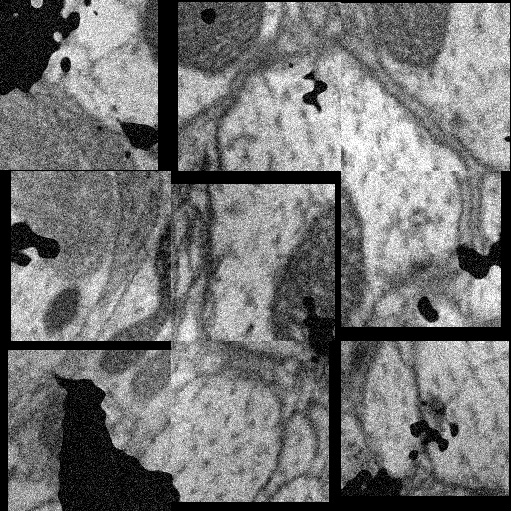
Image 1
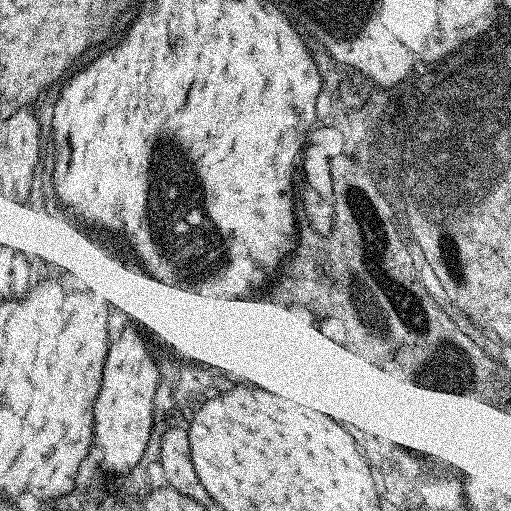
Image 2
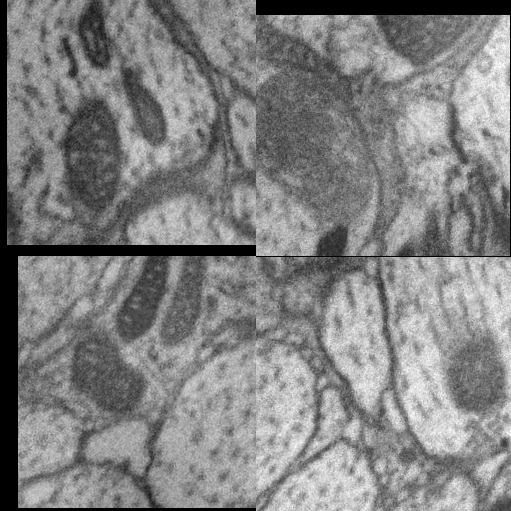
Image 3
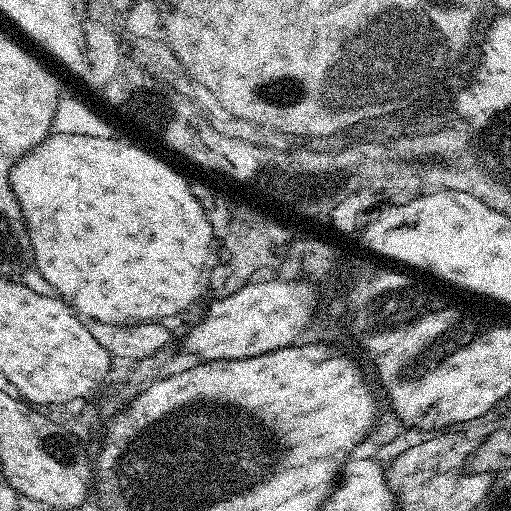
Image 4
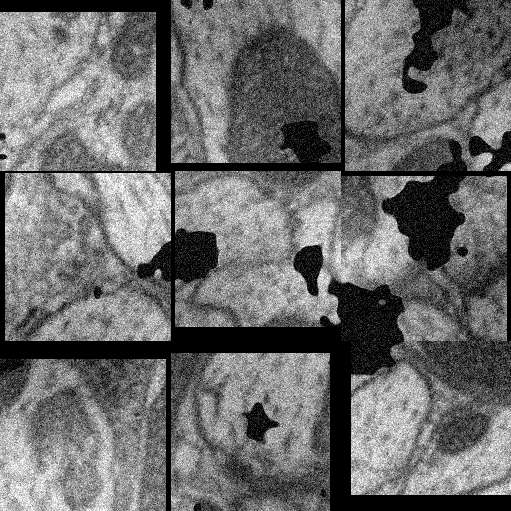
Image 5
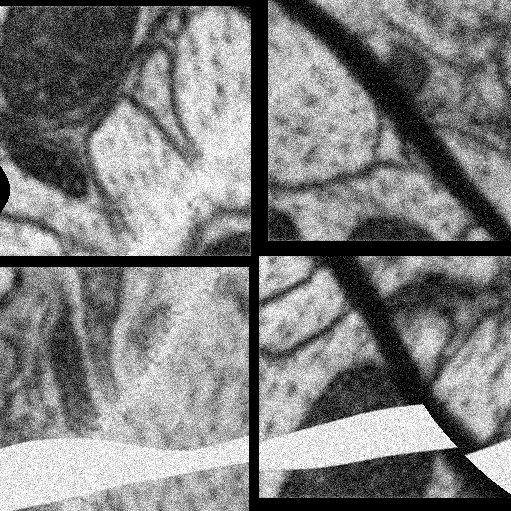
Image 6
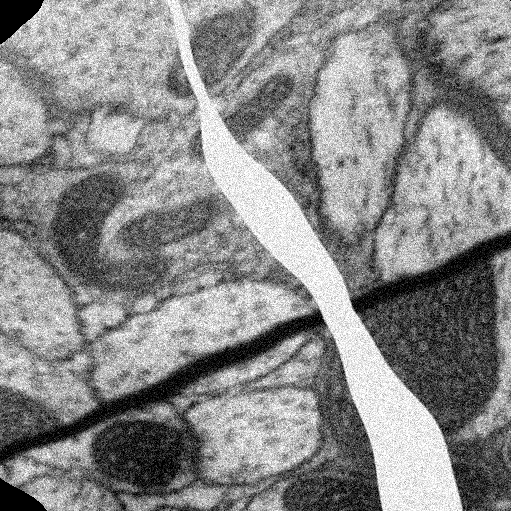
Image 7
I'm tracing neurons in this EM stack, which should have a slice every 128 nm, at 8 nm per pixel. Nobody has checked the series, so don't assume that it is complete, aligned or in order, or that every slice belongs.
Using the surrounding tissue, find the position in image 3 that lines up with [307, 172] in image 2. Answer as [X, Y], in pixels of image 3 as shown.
[468, 213]

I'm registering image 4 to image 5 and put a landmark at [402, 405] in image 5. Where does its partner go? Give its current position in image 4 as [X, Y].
[106, 395]

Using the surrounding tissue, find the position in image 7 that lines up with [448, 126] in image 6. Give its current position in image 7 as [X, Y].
[1, 232]

